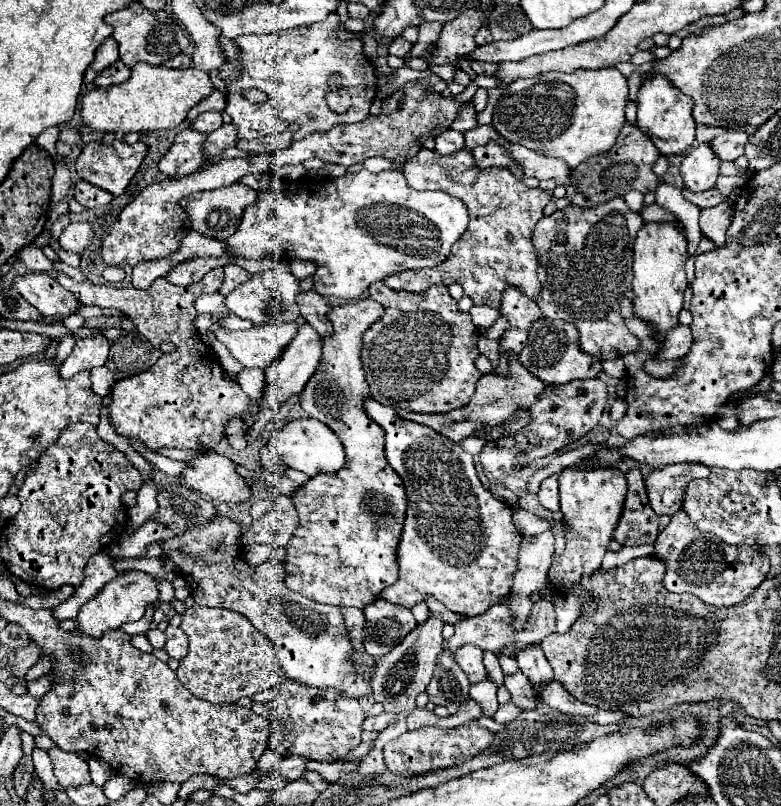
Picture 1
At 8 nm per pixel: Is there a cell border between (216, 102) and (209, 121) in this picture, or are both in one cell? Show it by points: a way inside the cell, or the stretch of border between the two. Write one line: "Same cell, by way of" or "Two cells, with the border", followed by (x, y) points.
Two cells, with the border (191, 121), (194, 121), (200, 114), (203, 114), (207, 111), (221, 113)

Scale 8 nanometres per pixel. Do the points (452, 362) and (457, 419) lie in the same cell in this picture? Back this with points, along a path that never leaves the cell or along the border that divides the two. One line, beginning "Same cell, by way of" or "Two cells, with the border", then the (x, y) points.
Two cells, with the border (407, 412), (448, 413), (452, 410), (463, 408), (470, 403), (472, 396), (476, 393), (477, 383), (479, 383), (480, 378), (483, 376)

